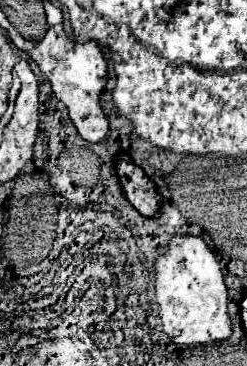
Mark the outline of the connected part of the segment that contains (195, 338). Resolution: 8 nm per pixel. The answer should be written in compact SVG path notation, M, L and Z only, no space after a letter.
M175 234L171 242L159 252L153 260L151 268L155 276L155 296L159 304L159 318L163 322L163 332L181 346L199 346L225 340L231 334L231 320L227 314L227 288L223 282L223 274L213 250L201 236L193 234Z

